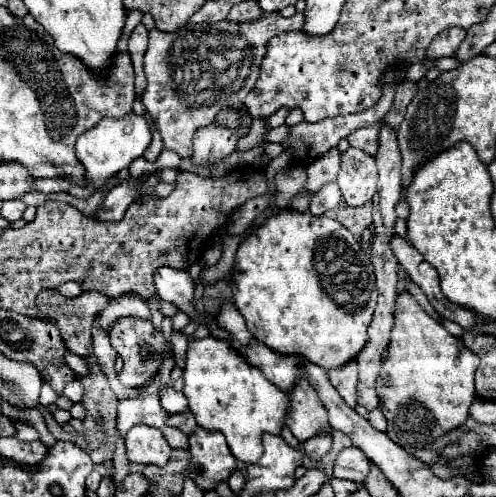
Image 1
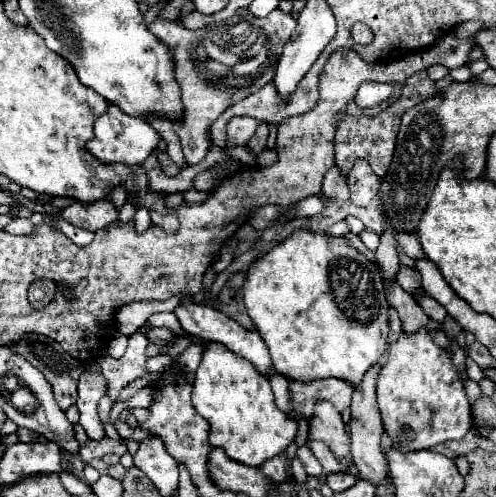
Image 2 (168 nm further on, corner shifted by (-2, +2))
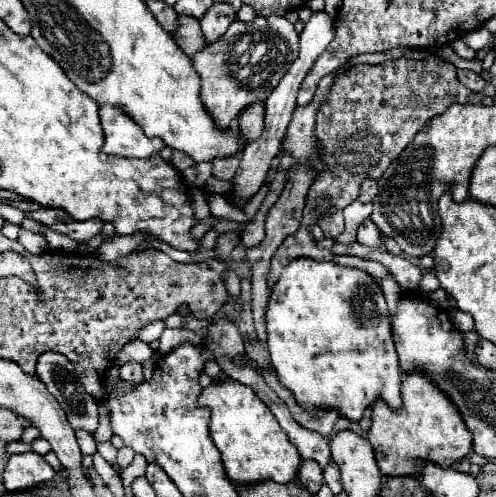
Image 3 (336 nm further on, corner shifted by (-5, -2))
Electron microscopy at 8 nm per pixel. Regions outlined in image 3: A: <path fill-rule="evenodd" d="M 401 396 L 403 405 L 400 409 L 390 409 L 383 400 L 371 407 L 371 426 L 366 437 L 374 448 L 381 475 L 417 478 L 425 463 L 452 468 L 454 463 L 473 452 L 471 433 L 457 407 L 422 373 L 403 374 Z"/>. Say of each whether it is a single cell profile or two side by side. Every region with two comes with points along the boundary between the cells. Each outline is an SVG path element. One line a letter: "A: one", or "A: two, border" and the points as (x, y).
A: one

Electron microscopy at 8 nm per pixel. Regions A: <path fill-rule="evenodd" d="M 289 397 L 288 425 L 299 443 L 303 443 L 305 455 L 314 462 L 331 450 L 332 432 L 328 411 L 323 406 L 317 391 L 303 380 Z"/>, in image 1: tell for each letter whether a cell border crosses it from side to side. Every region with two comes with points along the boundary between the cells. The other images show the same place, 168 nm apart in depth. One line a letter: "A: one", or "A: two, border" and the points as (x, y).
A: two, border (330, 434), (318, 434), (302, 442)

